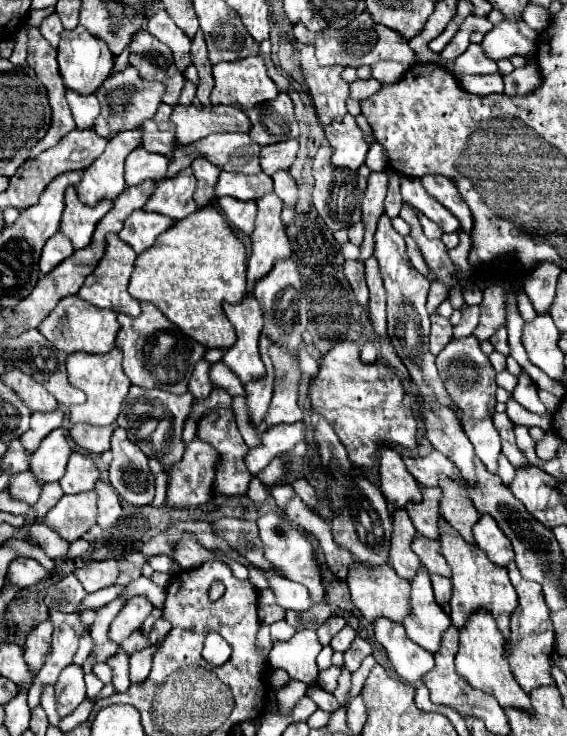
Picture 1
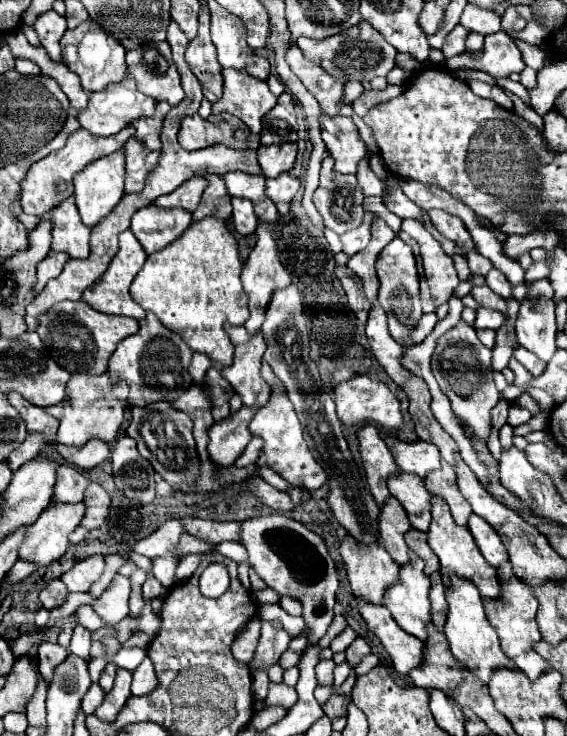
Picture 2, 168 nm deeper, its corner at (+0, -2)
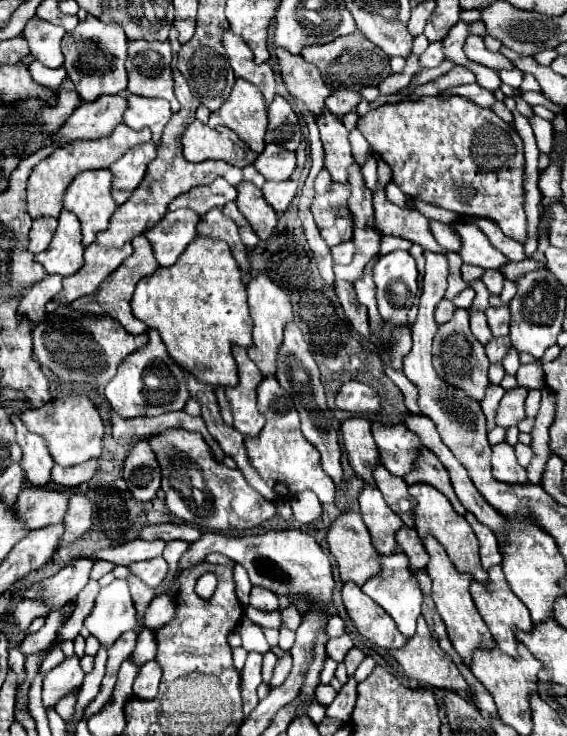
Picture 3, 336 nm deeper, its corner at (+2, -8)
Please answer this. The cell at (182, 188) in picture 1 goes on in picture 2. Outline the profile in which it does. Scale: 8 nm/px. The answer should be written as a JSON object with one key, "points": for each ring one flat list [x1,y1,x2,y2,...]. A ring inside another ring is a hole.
{"points":[[196,176,188,182,184,182,182,186,178,186,174,192,160,196,154,204,160,206,160,208,180,206,180,208,186,208,188,212,194,212,202,194,204,194,204,190,206,190,206,186,208,186,208,180,204,180,202,176]]}

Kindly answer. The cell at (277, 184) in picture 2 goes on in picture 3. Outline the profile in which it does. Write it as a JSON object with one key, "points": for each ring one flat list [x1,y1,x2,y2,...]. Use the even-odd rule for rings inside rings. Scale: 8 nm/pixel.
{"points":[[282,180,282,182,266,182,262,186,262,194,266,198,266,202,276,210,276,214,286,212,286,208,290,206,292,198,296,196,298,184,294,180]]}

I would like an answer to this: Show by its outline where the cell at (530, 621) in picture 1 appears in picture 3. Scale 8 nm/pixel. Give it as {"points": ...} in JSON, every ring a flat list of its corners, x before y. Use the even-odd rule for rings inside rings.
{"points":[[494,566,488,570,488,582,486,584,478,584,476,580,472,580,470,584,470,594,474,598,474,604,482,616,482,620,486,622,486,626,490,628,498,648,510,656,518,656,518,640,516,640,516,634,514,630,522,630,522,632,530,632,532,626,532,620,530,620,530,612,528,608,522,604,522,600,518,596,512,594,510,586,506,584,506,578,504,578,504,572,502,572,502,566]]}

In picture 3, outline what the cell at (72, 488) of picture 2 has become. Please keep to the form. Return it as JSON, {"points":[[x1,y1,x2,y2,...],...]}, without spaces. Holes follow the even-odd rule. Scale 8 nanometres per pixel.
{"points":[[26,482,26,488,20,492,16,504,18,508,22,508,22,512,26,512,26,516,30,516,30,530,34,530,62,522,70,496,72,492,64,488,32,486,30,482]]}

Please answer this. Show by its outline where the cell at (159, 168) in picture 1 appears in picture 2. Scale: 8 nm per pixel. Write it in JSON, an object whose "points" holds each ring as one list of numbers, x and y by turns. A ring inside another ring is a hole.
{"points":[[130,138,124,148,126,156,126,194,140,192,146,184,148,174,154,170,160,152,148,150,138,138]]}

